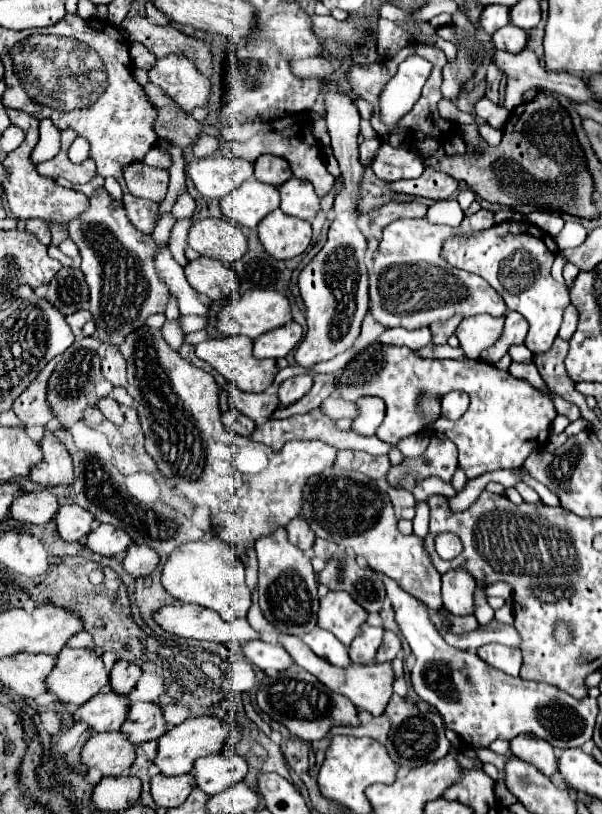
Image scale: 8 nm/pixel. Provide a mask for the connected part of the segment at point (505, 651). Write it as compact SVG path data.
M487 643L477 649L477 655L491 667L517 677L521 669L521 651L517 647L507 647L499 643Z

